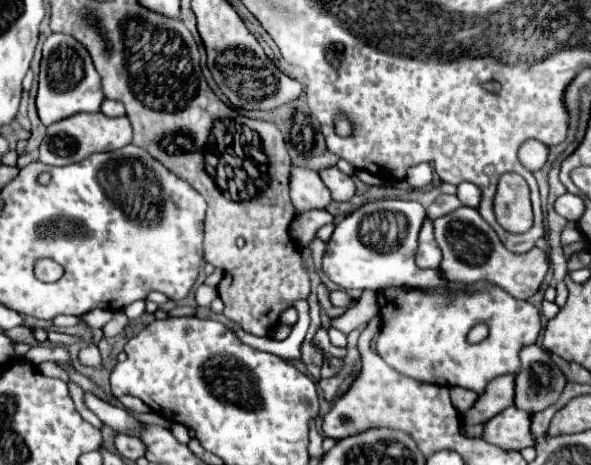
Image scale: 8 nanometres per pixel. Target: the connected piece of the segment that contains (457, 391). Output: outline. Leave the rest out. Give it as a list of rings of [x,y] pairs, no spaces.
[[[454,386],[450,388],[450,398],[452,404],[455,404],[455,408],[457,408],[459,412],[467,412],[467,410],[477,402],[479,396],[477,396],[475,392],[471,392],[471,390]]]

